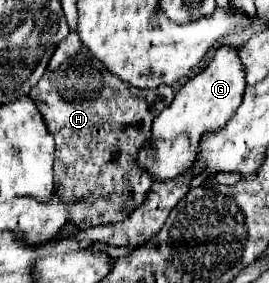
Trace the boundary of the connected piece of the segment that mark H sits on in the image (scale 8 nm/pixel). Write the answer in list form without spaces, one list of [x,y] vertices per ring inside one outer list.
[[[69,33],[61,41],[61,45],[57,45],[57,51],[49,61],[49,67],[45,69],[45,75],[29,93],[37,109],[45,117],[47,129],[53,133],[57,143],[55,193],[65,197],[79,197],[79,203],[71,209],[71,223],[75,223],[79,229],[87,229],[91,225],[101,223],[119,223],[145,201],[145,195],[151,189],[153,179],[149,179],[149,175],[145,175],[145,171],[137,167],[137,151],[141,151],[141,147],[149,147],[151,123],[163,109],[163,103],[155,103],[151,93],[153,91],[131,87],[119,81],[117,77],[109,75],[103,63],[93,59],[93,55],[81,45],[75,33]]]

